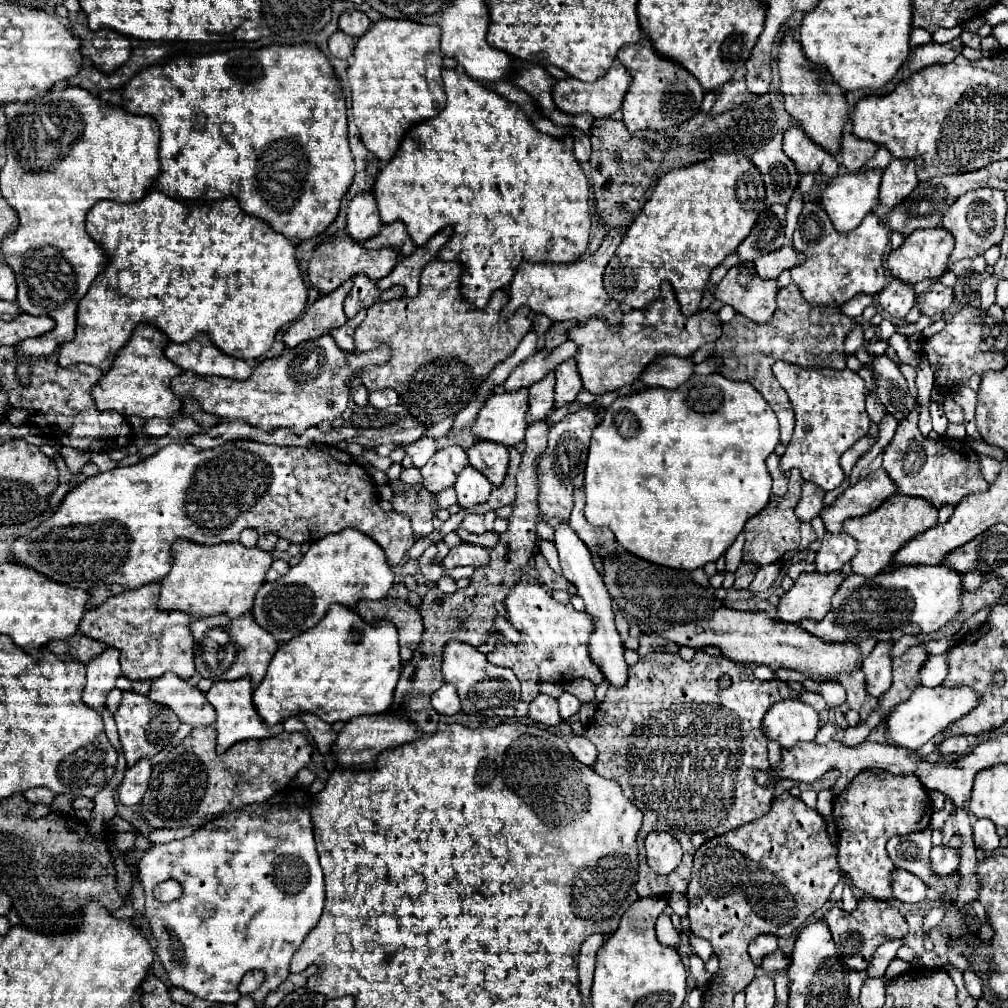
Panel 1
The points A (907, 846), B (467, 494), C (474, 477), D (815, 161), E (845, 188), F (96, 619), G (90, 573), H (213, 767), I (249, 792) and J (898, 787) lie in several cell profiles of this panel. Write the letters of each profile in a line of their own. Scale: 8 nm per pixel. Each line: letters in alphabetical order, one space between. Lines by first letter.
A
B C
D
E
F
G
H I
J

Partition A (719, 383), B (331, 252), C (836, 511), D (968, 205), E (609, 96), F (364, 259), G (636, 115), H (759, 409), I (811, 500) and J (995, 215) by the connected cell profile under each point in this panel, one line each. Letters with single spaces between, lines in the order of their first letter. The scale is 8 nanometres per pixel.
A H
B F
C
D J
E
G
I

